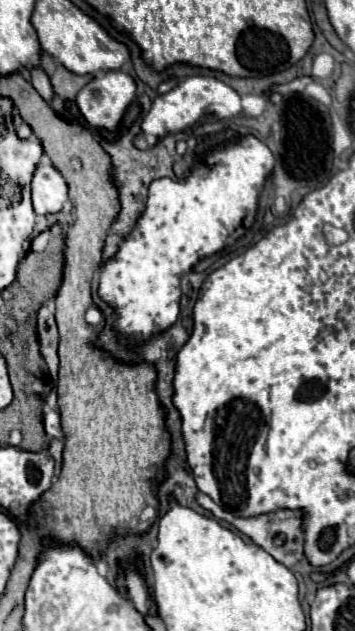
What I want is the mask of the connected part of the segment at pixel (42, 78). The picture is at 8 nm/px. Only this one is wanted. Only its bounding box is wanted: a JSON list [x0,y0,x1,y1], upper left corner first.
[30,69,54,101]

